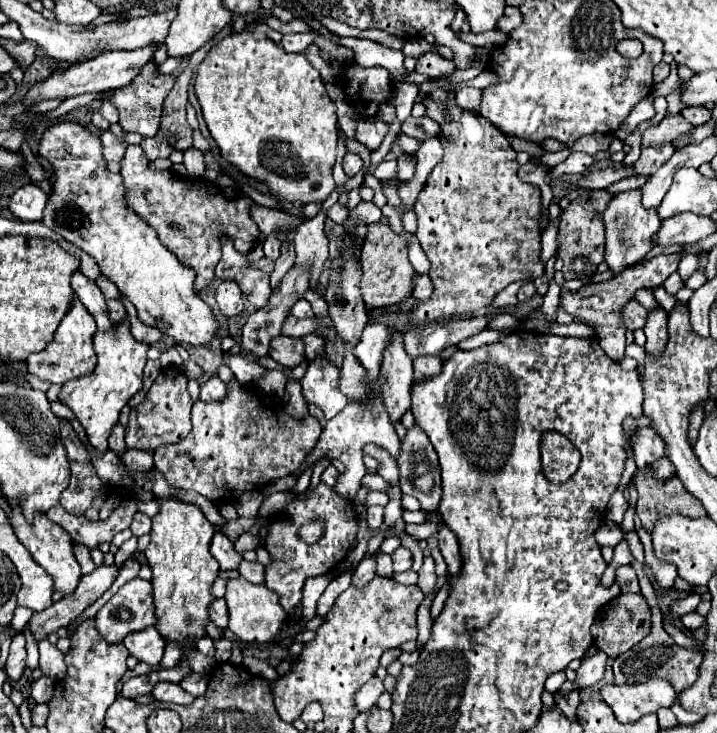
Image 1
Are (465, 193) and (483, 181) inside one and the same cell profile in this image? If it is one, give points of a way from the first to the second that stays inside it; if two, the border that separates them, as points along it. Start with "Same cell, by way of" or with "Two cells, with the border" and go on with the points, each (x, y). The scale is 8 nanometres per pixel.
Same cell, by way of (478, 191)

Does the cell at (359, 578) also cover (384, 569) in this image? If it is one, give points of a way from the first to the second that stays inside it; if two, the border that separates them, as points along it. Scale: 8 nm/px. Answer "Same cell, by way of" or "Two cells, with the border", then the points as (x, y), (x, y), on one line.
Two cells, with the border (377, 576), (376, 559), (378, 558), (379, 553)

